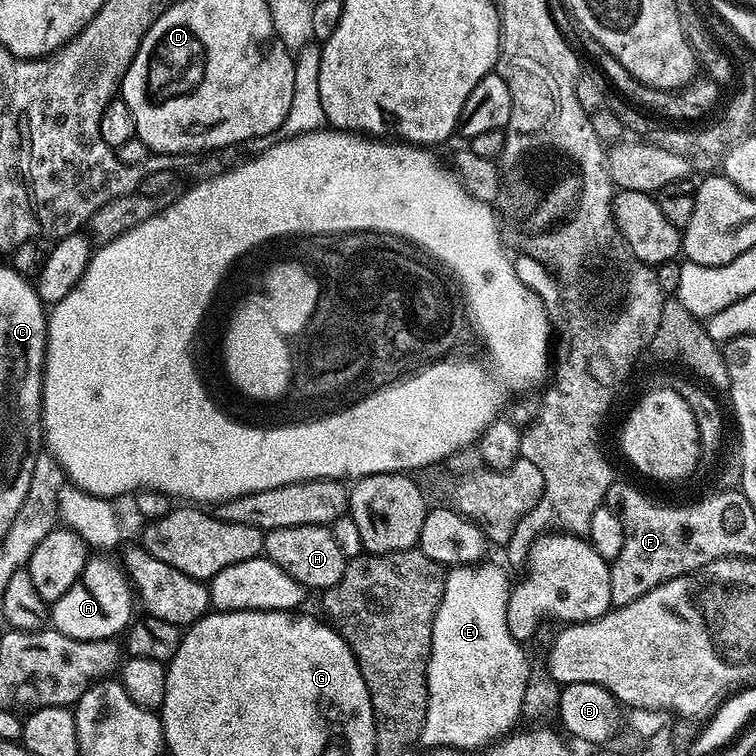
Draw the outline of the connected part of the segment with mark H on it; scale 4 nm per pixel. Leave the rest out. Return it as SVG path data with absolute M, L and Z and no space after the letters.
M322 524L267 529L264 532L263 555L282 570L286 570L286 574L290 574L290 578L294 578L294 582L298 582L306 590L323 590L334 586L334 582L342 578L348 565L338 542L334 542L331 527Z

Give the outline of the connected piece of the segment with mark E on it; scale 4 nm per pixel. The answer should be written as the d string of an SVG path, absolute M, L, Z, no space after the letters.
M484 563L453 567L444 577L444 593L434 618L432 653L428 659L426 722L419 739L419 743L425 744L428 750L487 749L509 735L517 727L516 719L522 716L522 698L526 694L530 671L522 644L511 637L506 624L510 583L507 574L498 565Z

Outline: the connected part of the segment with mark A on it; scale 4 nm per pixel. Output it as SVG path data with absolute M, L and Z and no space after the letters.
M89 559L80 580L62 598L51 601L50 624L75 640L111 640L119 637L134 619L134 589L121 565L112 560Z

